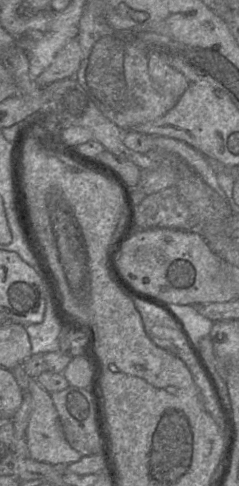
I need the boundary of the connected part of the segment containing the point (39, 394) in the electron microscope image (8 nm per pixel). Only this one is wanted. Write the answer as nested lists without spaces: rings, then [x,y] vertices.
[[[31,378],[27,392],[32,399],[32,412],[26,429],[29,458],[51,465],[58,463],[70,464],[79,461],[82,455],[67,442],[57,410],[51,399],[51,393],[42,388],[35,378]]]

